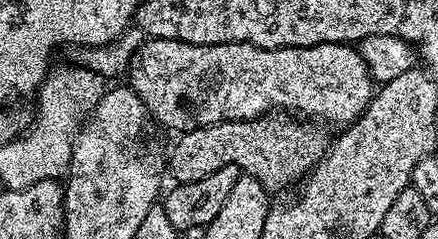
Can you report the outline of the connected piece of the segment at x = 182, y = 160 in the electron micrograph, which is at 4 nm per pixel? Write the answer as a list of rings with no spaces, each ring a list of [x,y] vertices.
[[[266,115],[256,117],[253,121],[220,121],[214,125],[199,127],[190,133],[180,134],[176,138],[177,142],[174,143],[173,150],[169,153],[169,161],[167,157],[167,173],[169,165],[169,173],[174,177],[172,180],[182,185],[183,183],[195,183],[195,179],[203,179],[219,171],[219,167],[234,165],[241,169],[244,176],[259,179],[264,189],[276,191],[276,189],[285,189],[288,185],[296,186],[298,182],[308,177],[311,170],[321,162],[327,152],[327,140],[325,141],[324,135],[319,130],[309,126],[312,124],[296,125],[295,122],[288,121],[287,118],[281,116],[285,115]]]

